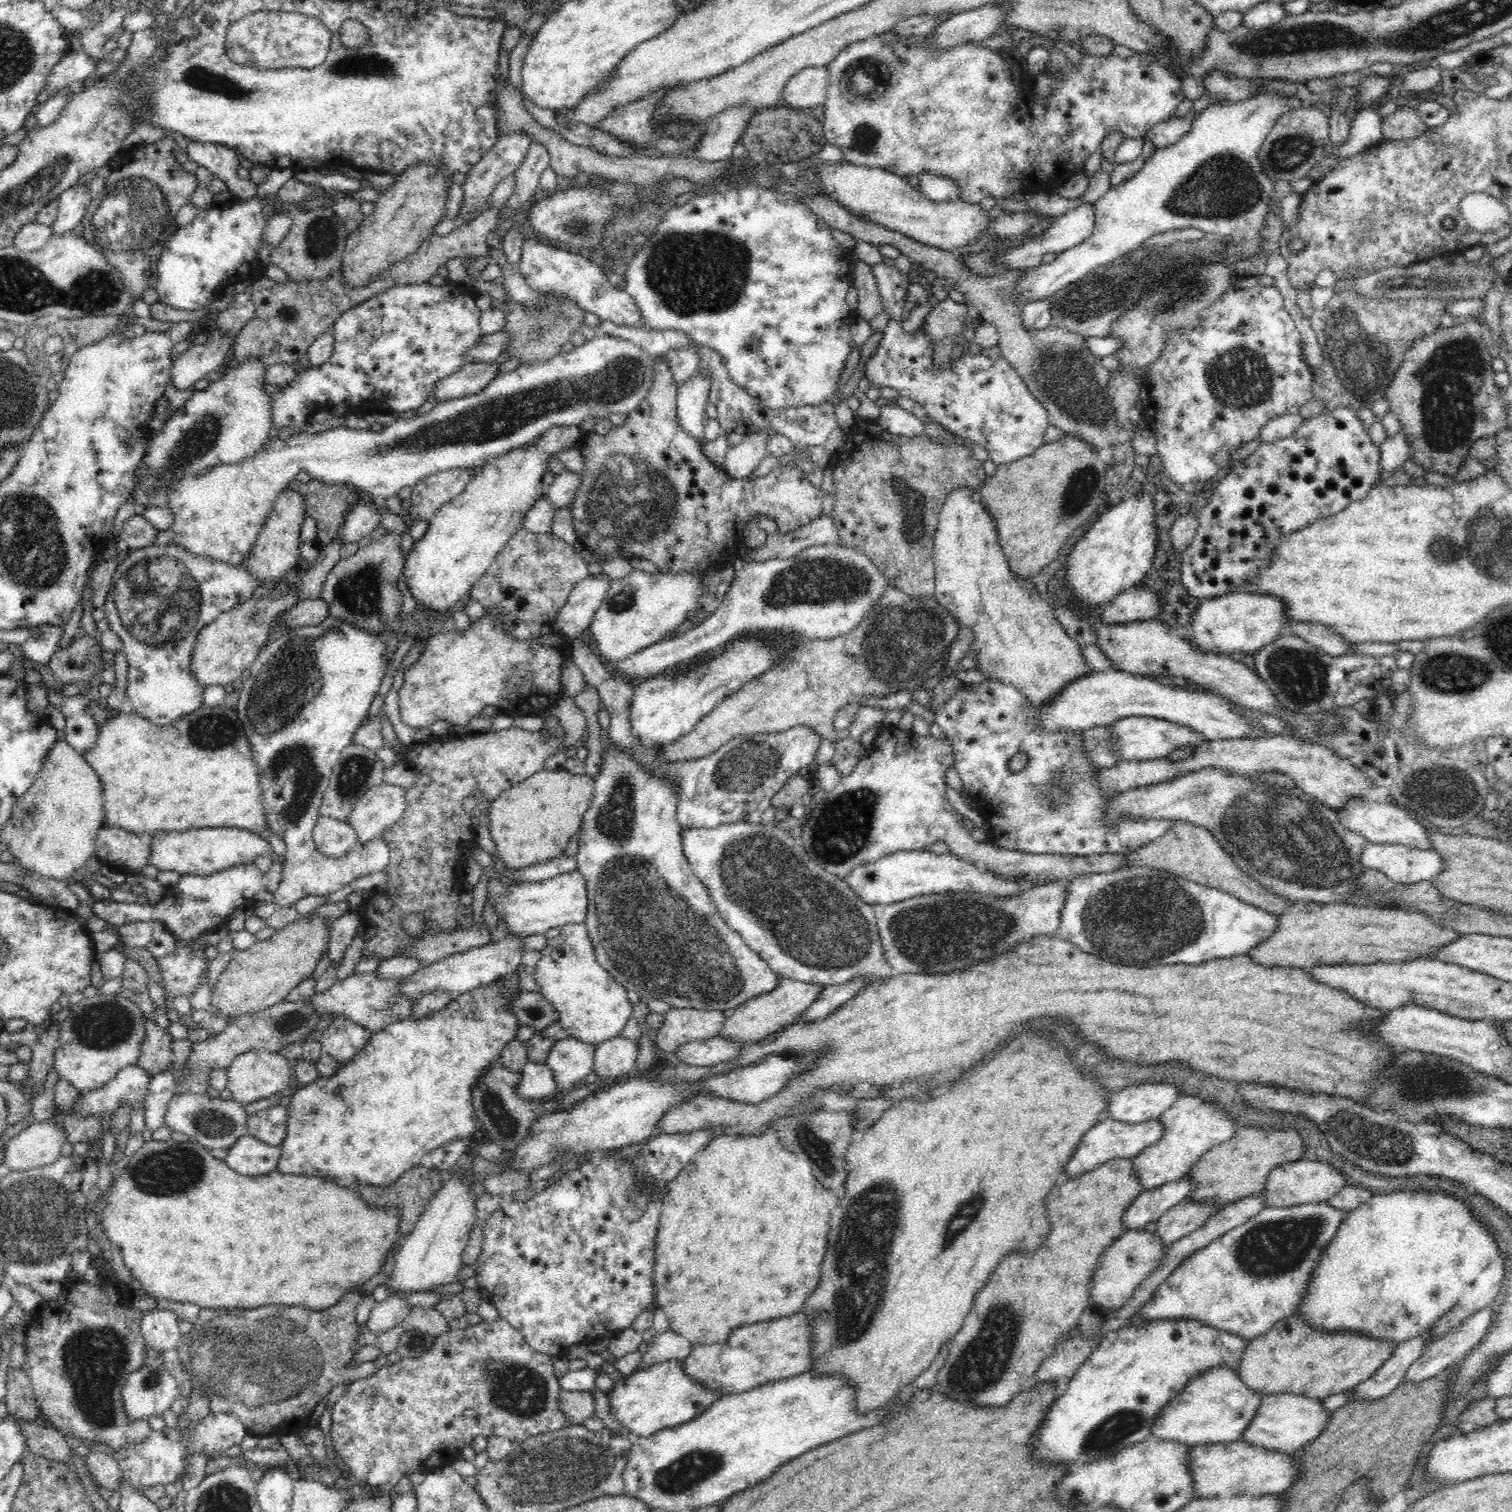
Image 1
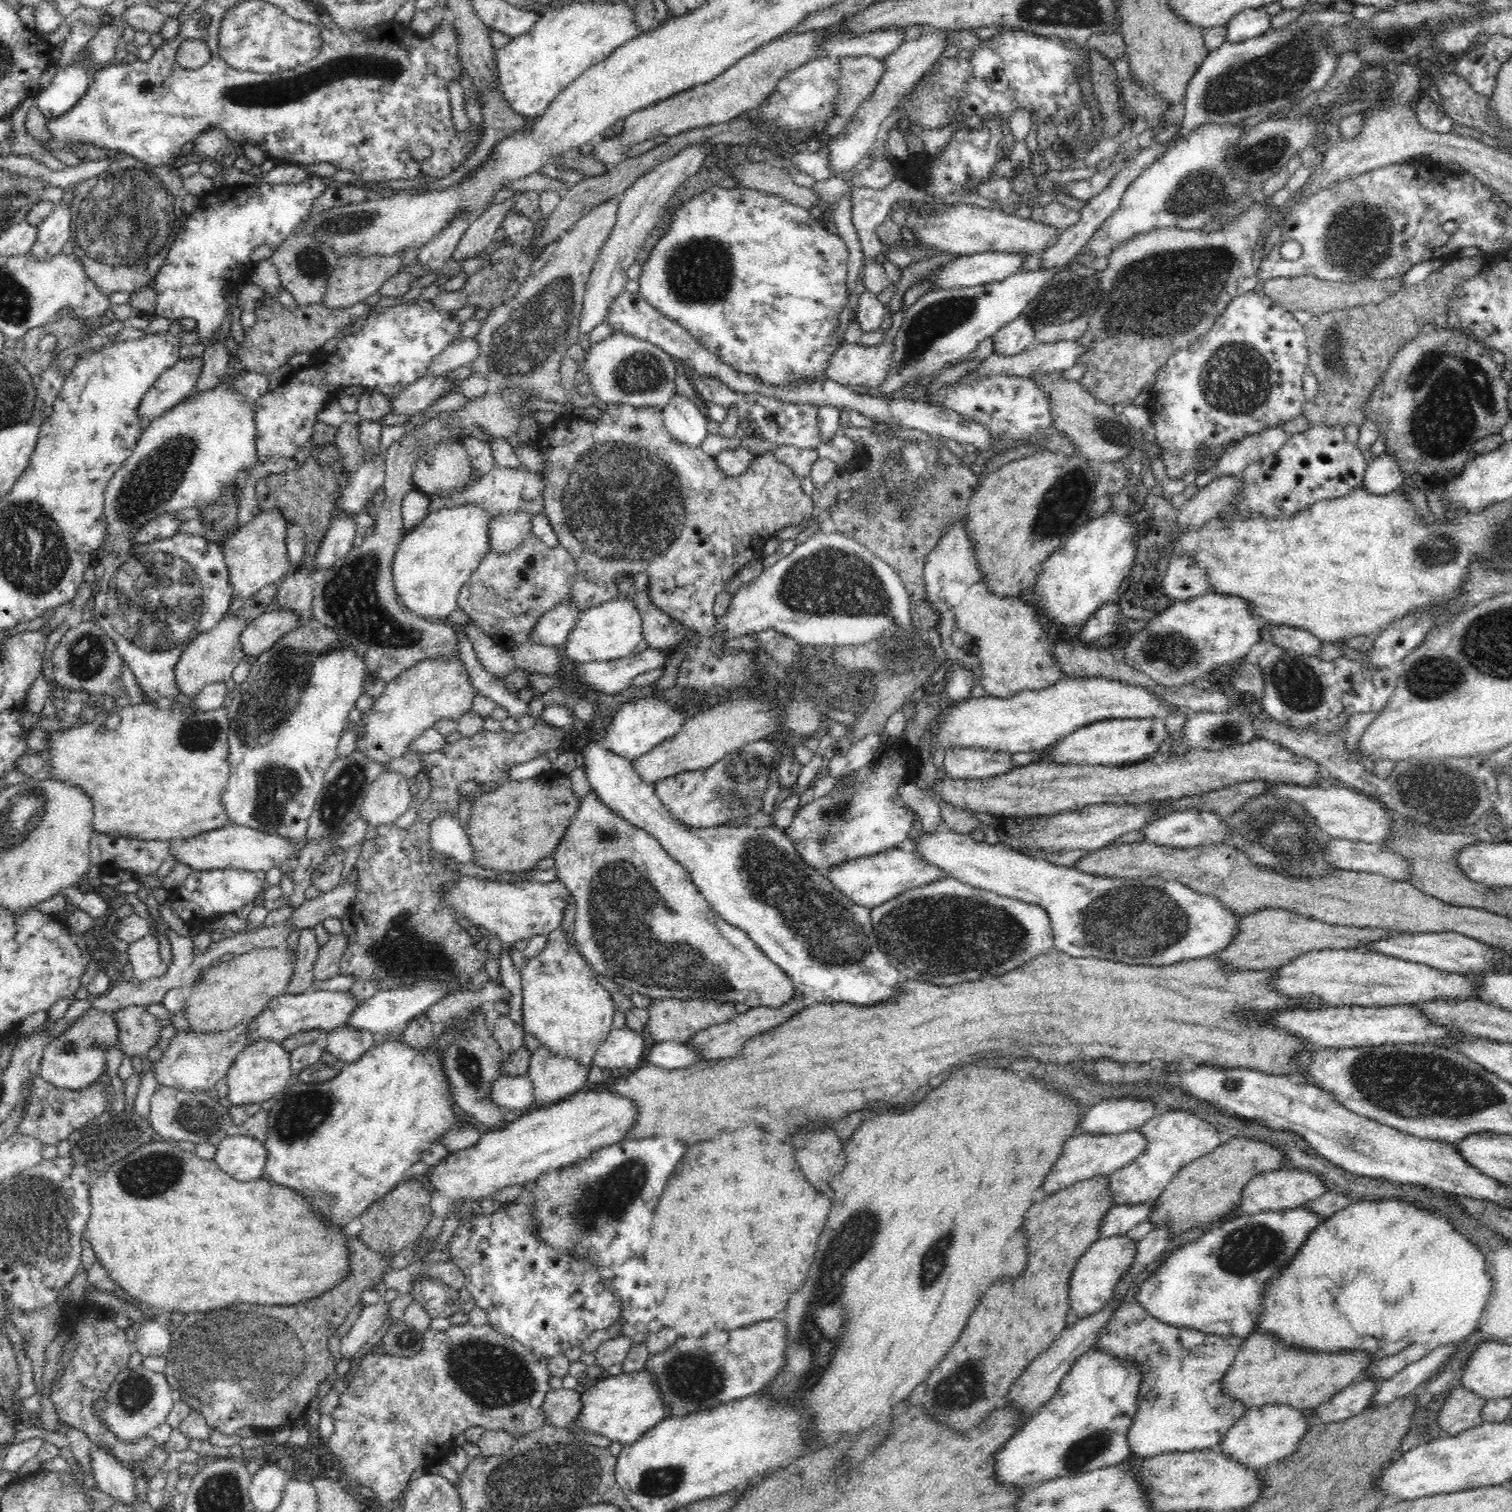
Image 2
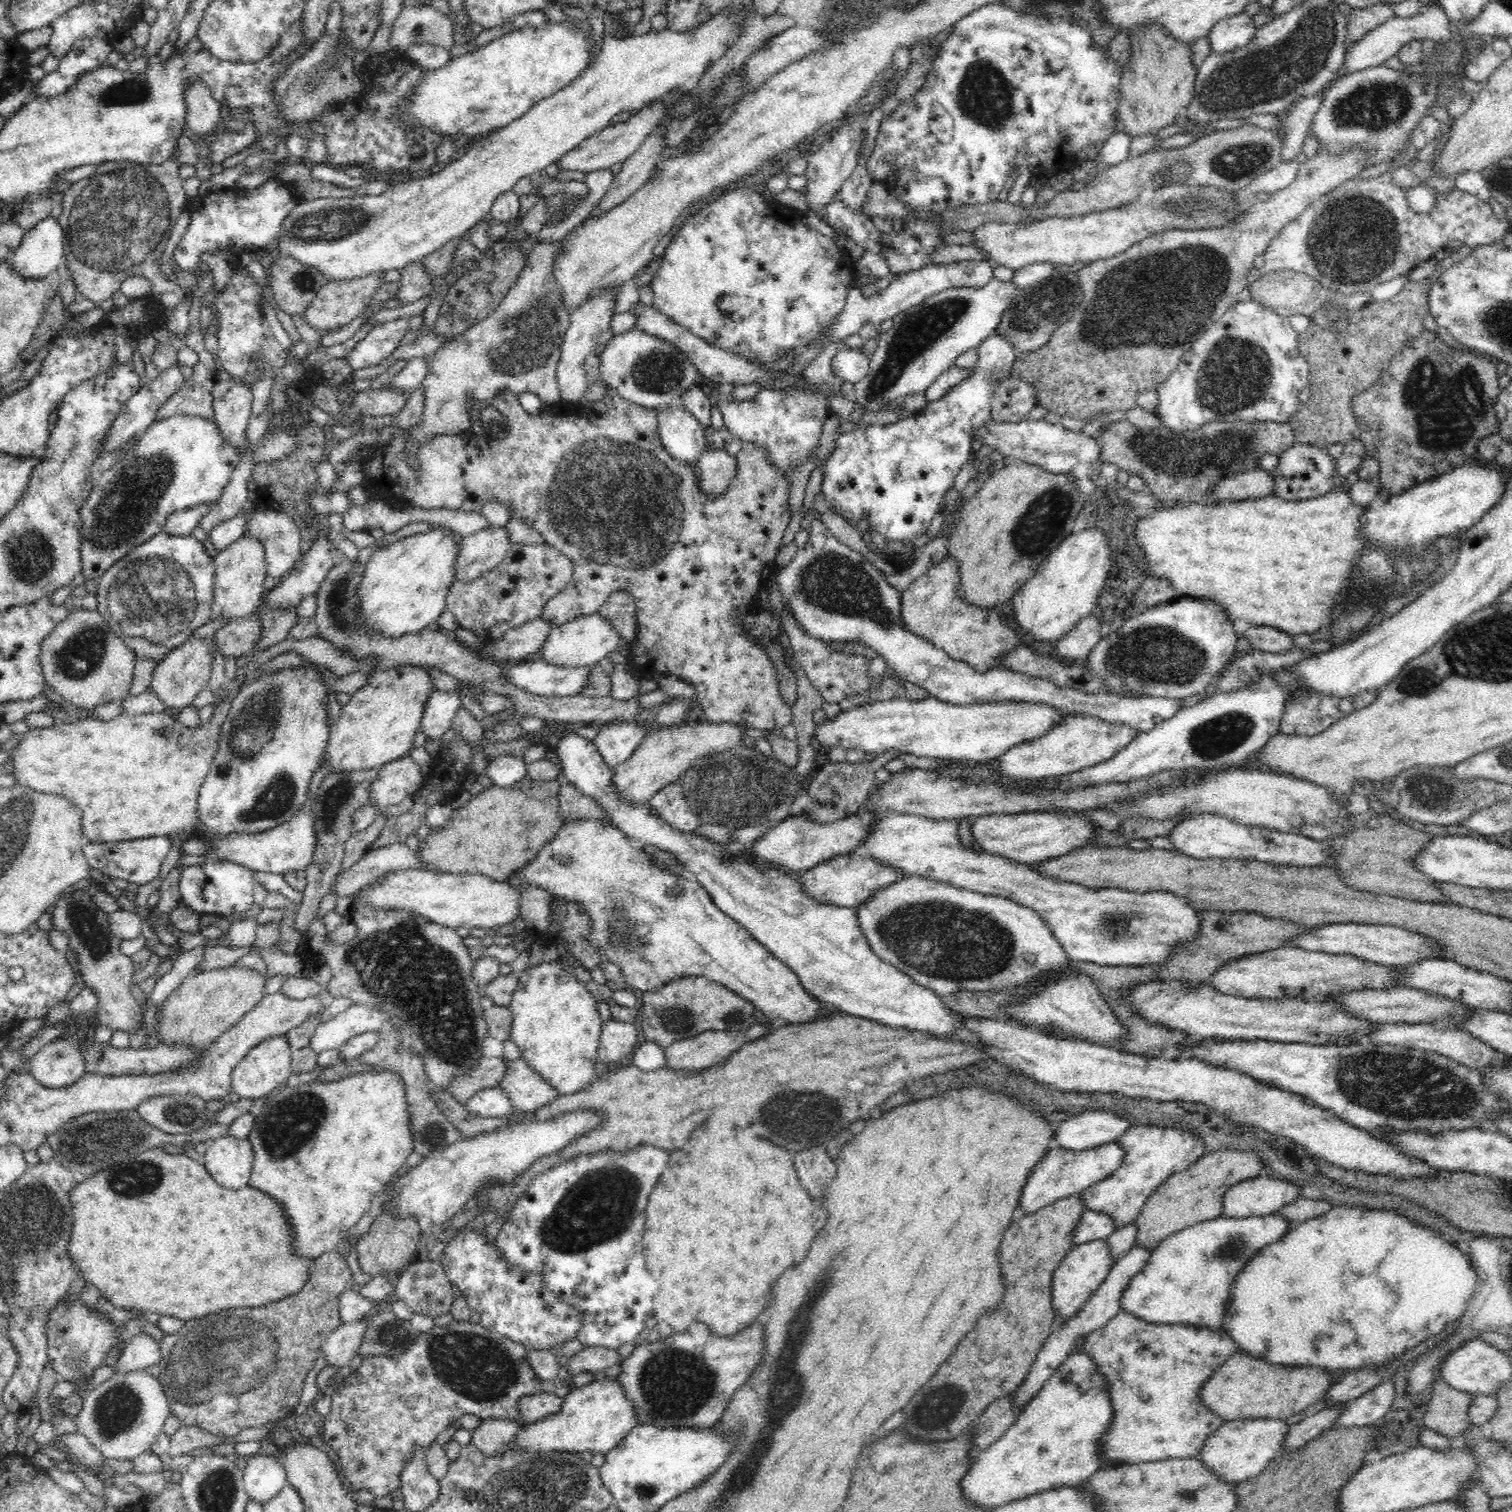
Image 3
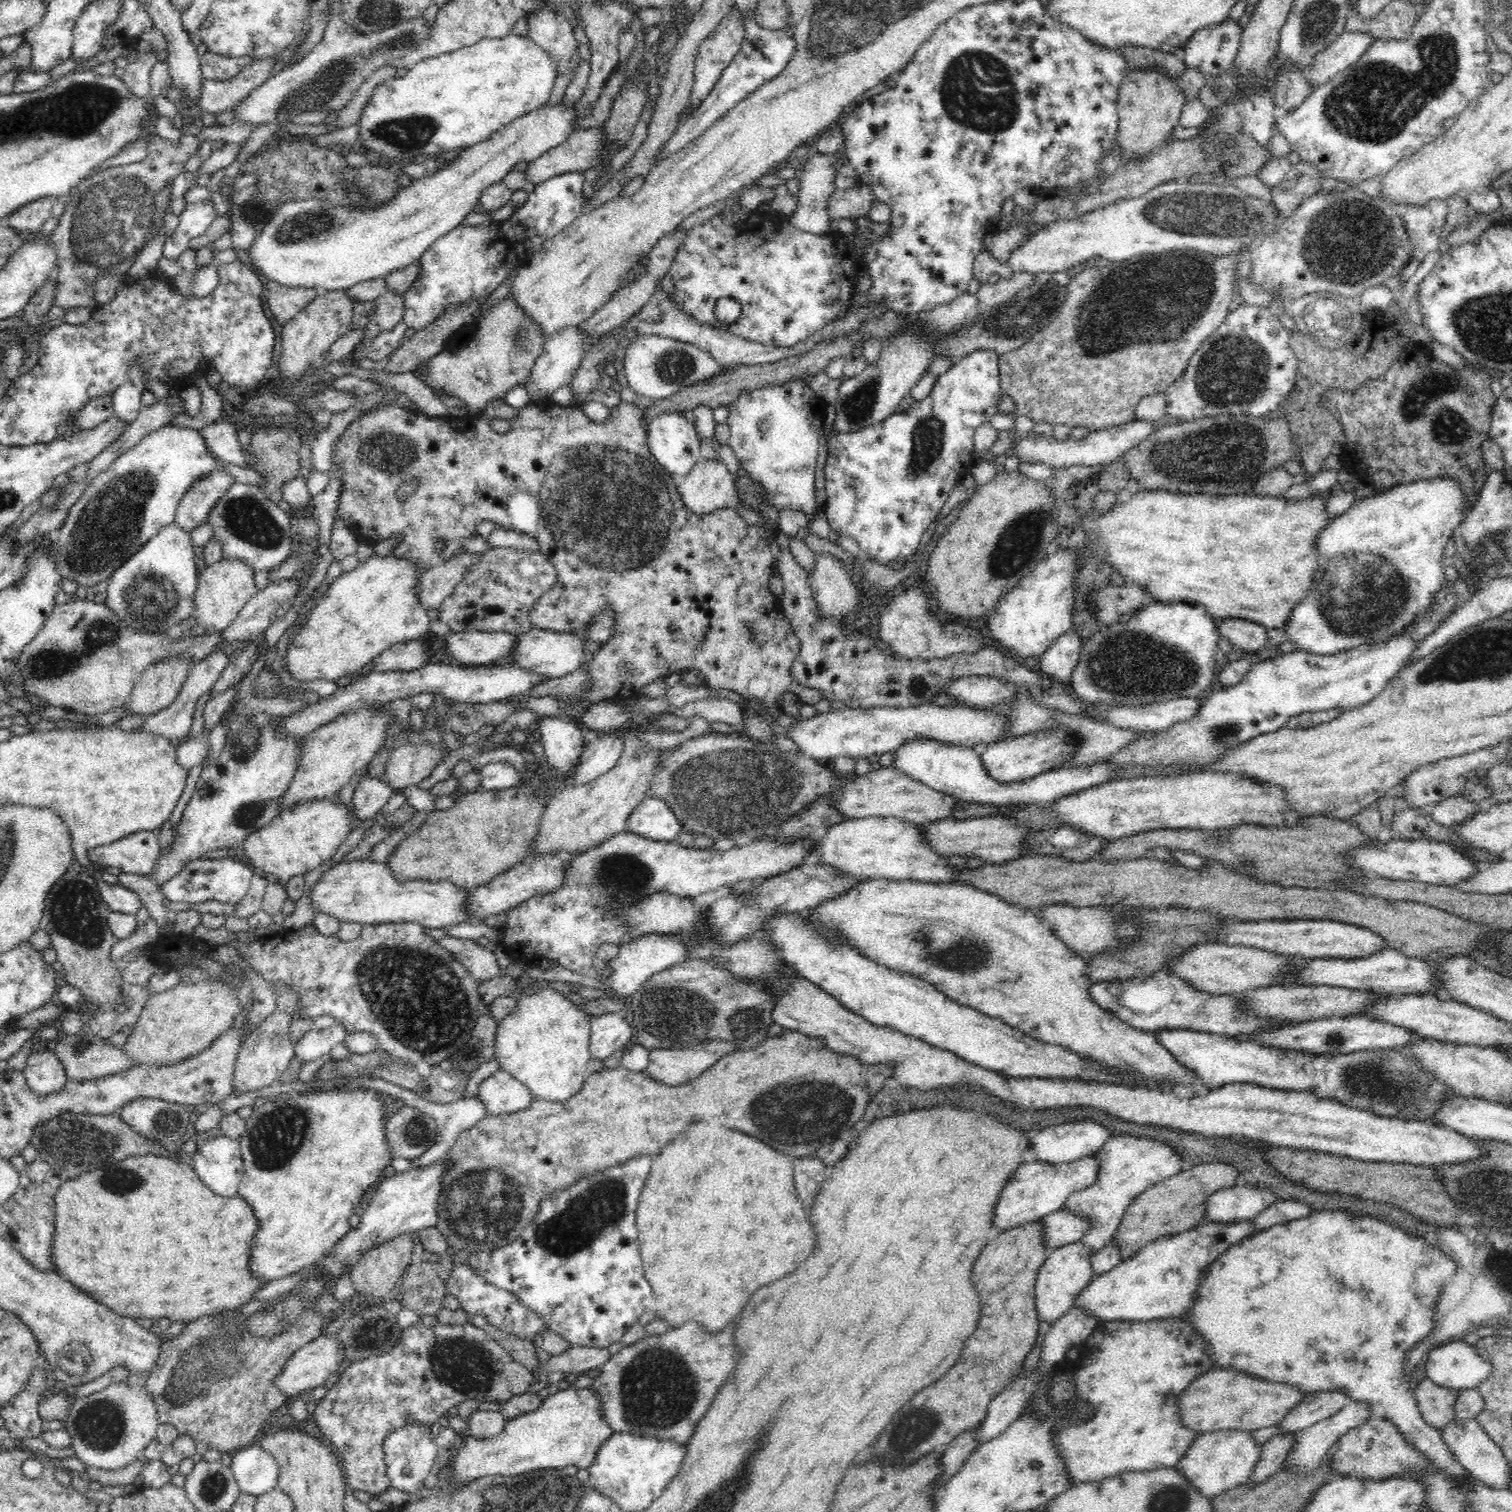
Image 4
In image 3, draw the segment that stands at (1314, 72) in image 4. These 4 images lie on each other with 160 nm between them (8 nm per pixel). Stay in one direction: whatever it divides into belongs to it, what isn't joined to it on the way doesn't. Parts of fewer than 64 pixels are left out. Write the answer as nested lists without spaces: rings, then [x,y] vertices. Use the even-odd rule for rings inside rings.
[[[1432,5],[1421,7],[1421,10],[1413,17],[1392,17],[1386,20],[1384,24],[1377,26],[1371,30],[1363,39],[1357,40],[1356,44],[1350,46],[1350,50],[1345,52],[1344,62],[1340,72],[1343,74],[1364,70],[1371,66],[1378,66],[1386,62],[1390,58],[1397,56],[1402,50],[1402,46],[1412,39],[1420,42],[1424,40],[1432,40],[1438,43],[1445,43],[1453,37],[1451,32],[1451,22],[1442,10],[1441,5]]]

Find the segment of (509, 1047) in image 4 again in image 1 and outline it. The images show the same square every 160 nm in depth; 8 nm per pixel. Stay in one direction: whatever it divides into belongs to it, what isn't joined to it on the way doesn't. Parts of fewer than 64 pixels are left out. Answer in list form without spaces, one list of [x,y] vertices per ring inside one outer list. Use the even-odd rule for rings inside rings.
[[[584,923],[565,924],[556,937],[547,940],[547,945],[541,950],[541,958],[532,976],[540,988],[539,994],[554,1005],[554,1011],[558,1015],[557,1023],[566,1030],[569,1038],[597,1046],[608,1038],[620,1035],[627,1020],[632,1017],[633,1004],[626,997],[628,990],[618,984],[596,960],[591,942]]]

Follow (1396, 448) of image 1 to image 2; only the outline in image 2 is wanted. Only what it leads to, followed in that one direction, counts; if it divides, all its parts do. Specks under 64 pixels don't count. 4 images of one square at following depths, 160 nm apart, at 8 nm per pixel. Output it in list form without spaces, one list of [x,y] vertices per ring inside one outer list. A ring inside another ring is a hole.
[[[1384,454],[1374,458],[1366,467],[1362,487],[1372,494],[1388,494],[1397,490],[1405,476],[1392,454]]]

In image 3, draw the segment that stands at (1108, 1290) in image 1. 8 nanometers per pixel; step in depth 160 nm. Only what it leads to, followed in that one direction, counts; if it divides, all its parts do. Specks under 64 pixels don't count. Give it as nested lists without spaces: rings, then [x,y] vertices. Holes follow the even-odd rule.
[[[1094,1240],[1085,1244],[1076,1245],[1067,1252],[1062,1262],[1057,1266],[1052,1276],[1052,1308],[1057,1315],[1062,1317],[1074,1316],[1085,1302],[1104,1283],[1116,1262],[1109,1251],[1108,1240]]]

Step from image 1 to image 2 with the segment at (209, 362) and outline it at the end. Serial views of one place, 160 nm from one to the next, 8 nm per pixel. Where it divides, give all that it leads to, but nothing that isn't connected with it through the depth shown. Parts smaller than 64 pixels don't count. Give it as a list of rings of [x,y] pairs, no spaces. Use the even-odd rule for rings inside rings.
[[[186,356],[176,361],[172,368],[167,368],[148,390],[140,402],[137,415],[140,418],[154,420],[164,412],[181,404],[195,393],[196,381],[199,379],[203,357],[194,359]]]

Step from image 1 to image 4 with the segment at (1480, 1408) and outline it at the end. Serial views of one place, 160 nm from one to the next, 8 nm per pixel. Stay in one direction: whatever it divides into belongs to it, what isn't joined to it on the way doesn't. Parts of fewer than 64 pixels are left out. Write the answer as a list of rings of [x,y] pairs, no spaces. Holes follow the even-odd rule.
[[[1428,1378],[1415,1386],[1413,1395],[1426,1424],[1440,1430],[1456,1418],[1455,1402],[1458,1391],[1459,1389],[1440,1386]]]

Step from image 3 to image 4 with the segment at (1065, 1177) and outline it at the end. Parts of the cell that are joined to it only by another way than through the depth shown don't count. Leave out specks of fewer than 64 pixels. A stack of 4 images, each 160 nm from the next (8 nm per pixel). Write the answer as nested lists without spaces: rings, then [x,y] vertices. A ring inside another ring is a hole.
[[[1093,1155],[1062,1164],[1039,1160],[1029,1164],[1022,1163],[1000,1191],[992,1225],[996,1230],[1004,1232],[1033,1221],[1039,1222],[1049,1214],[1061,1211],[1073,1192],[1088,1188],[1097,1179],[1098,1171],[1098,1161]]]

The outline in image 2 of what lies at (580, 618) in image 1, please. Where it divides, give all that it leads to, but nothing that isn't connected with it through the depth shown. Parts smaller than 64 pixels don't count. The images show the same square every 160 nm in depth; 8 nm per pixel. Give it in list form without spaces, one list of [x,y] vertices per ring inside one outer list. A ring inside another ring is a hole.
[[[566,598],[539,618],[529,634],[530,642],[544,646],[562,646],[581,612],[571,602],[571,598]]]

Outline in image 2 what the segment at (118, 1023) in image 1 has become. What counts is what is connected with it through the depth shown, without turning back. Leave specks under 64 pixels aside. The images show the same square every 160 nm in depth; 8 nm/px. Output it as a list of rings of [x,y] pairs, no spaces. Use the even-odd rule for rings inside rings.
[[[92,1009],[86,1010],[86,1012],[82,1014],[82,1018],[78,1018],[63,1035],[55,1038],[46,1046],[41,1065],[39,1066],[39,1076],[58,1088],[72,1090],[88,1088],[100,1078],[100,1074],[103,1072],[102,1068],[104,1068],[107,1063],[107,1052],[105,1050],[111,1046],[119,1046],[119,1030],[118,1024],[116,1024],[116,1014],[92,1011]]]

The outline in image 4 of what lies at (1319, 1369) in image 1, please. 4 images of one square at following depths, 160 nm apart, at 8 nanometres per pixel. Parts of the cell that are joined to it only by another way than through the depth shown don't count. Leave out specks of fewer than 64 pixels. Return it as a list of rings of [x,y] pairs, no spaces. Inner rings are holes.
[[[1214,1367],[1195,1378],[1177,1400],[1179,1419],[1186,1428],[1206,1433],[1218,1430],[1258,1430],[1277,1425],[1306,1392],[1291,1384],[1260,1380],[1231,1368]]]

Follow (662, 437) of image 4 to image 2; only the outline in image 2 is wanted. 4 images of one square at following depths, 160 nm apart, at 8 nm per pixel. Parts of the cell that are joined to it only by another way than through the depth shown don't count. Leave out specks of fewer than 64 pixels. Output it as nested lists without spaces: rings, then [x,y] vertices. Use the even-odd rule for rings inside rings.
[[[675,395],[661,412],[664,426],[675,441],[698,448],[707,431],[708,417],[688,397]]]

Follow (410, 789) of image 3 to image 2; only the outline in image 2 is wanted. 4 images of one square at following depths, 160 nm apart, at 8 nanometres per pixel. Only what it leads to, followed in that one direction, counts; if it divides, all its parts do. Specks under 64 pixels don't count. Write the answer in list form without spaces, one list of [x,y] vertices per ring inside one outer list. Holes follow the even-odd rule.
[[[384,770],[370,785],[361,805],[361,816],[375,827],[390,825],[410,808],[412,800],[406,776]]]

